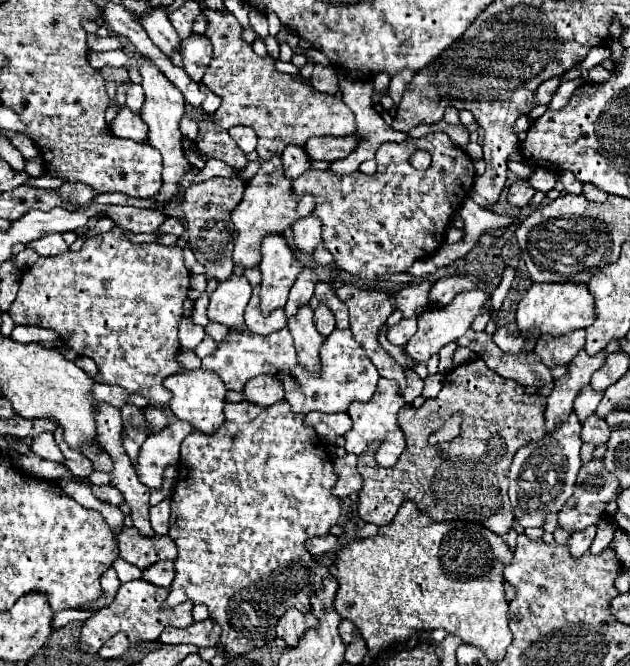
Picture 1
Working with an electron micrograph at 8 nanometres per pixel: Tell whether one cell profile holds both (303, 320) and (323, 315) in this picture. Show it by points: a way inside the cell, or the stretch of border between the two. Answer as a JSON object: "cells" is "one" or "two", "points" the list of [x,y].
{"cells":"two","points":[[314,311],[315,326],[317,327],[317,330],[323,336],[326,337]]}

